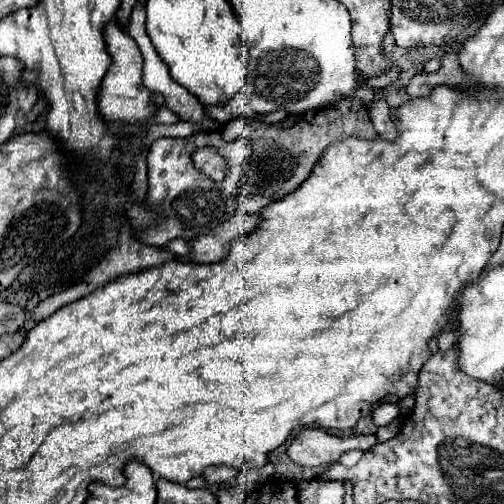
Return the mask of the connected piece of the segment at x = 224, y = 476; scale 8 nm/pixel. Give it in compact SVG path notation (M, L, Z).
M213 466L213 468L207 468L203 472L203 478L209 482L209 484L221 484L221 482L227 482L231 478L237 476L237 470L231 468L231 466Z

